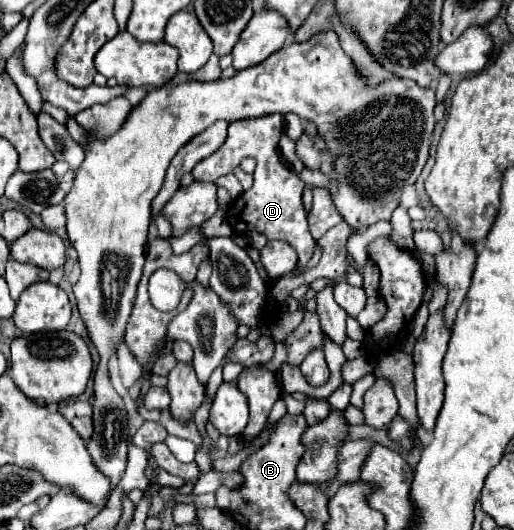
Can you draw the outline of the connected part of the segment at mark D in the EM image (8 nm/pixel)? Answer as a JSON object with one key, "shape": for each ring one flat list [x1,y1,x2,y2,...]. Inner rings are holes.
{"shape":[[274,113,274,115,264,115,256,119,240,119,232,121,228,127,228,137,224,145,212,153,210,157,202,159,194,169,194,179,203,182,215,182,220,176,232,173,246,157,256,159,256,171,254,171,254,187,250,191,244,191,241,200,237,198,228,212,228,223,234,229,234,233,240,233,240,223,246,231,256,231,262,233,266,239,284,239,298,251,298,267,290,275,300,275,304,267,308,265,316,241,312,239,308,231,308,221,306,221,306,211,302,205,302,189,304,183,302,179,290,171,278,155,278,139,280,131,284,127,284,117],[238,209,242,209,239,213]]}

